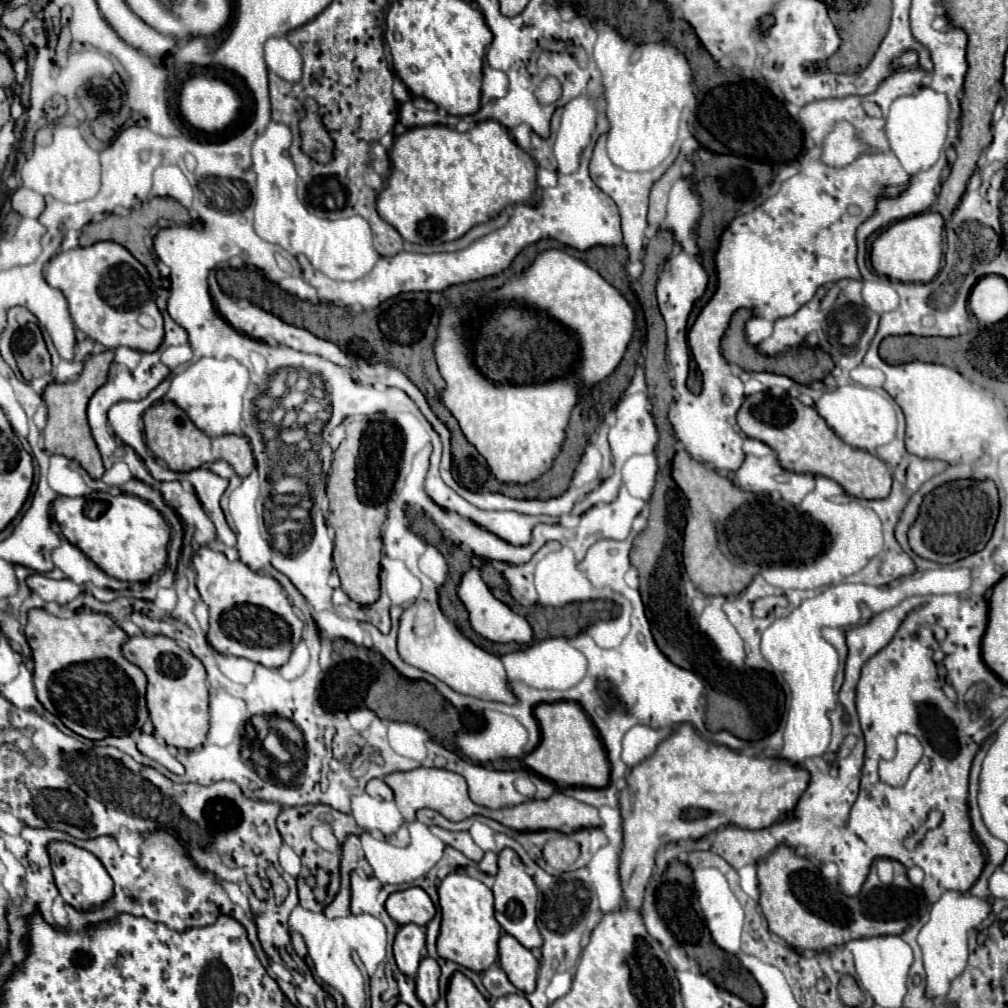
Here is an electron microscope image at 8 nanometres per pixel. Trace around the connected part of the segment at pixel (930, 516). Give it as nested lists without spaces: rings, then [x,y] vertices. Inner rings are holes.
[[[955,479],[943,483],[923,497],[917,521],[909,527],[907,539],[911,549],[929,561],[939,565],[949,565],[967,557],[969,553],[981,551],[993,535],[999,515],[999,497],[997,485],[991,479]],[[933,521],[933,523],[931,523]],[[939,533],[939,535],[931,535]]]

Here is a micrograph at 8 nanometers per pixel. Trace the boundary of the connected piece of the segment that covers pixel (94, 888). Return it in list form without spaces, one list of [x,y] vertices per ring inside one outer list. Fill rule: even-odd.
[[[51,841],[47,851],[51,857],[55,883],[63,901],[67,901],[69,905],[75,905],[77,909],[91,909],[93,905],[99,905],[99,901],[107,901],[107,897],[111,897],[113,881],[105,871],[105,867],[101,865],[101,861],[91,851],[77,847],[69,841]]]

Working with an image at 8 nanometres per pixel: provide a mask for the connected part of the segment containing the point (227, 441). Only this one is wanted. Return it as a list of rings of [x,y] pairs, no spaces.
[[[161,401],[157,405],[151,405],[143,413],[145,423],[145,437],[147,447],[153,451],[157,459],[161,459],[171,471],[193,471],[205,463],[213,461],[227,461],[239,477],[247,477],[255,467],[255,457],[251,451],[251,443],[247,437],[239,435],[223,435],[223,437],[207,437],[203,431],[199,431],[193,421],[171,401]]]

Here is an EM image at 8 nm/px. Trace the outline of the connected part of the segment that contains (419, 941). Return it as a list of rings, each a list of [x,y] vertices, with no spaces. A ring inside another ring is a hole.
[[[415,923],[401,925],[393,943],[393,953],[399,971],[409,977],[415,977],[423,949],[425,949],[425,927]]]

